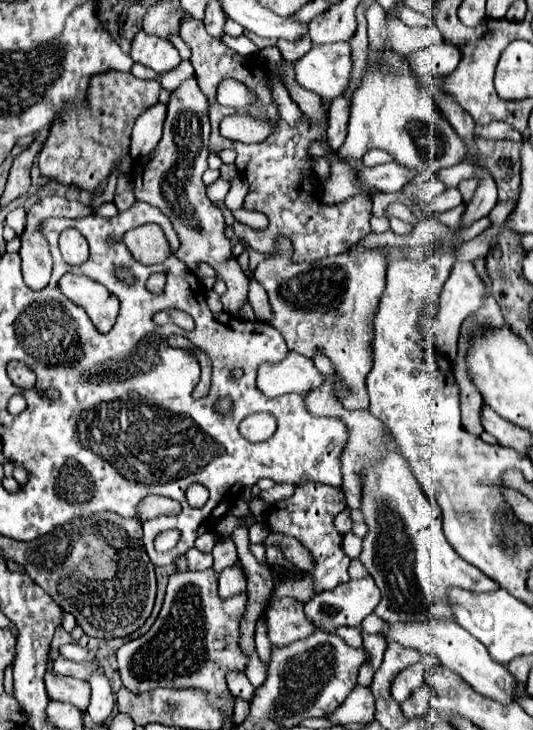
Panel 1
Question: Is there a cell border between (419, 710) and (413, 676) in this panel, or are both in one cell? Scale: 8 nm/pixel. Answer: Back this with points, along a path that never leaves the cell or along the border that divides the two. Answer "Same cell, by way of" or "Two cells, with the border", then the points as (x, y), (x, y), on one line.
Two cells, with the border (400, 705), (405, 700), (407, 700), (407, 698), (409, 698), (409, 696), (411, 696), (411, 694), (415, 692), (415, 690), (418, 690), (424, 683)

